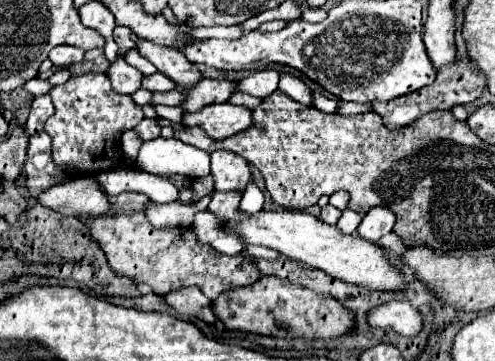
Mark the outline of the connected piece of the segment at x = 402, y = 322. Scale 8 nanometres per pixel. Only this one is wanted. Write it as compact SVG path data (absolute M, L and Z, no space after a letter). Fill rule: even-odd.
M387 302L383 306L377 306L367 316L371 326L377 328L391 328L399 332L401 336L415 338L423 330L423 318L417 308L411 306L411 302Z

